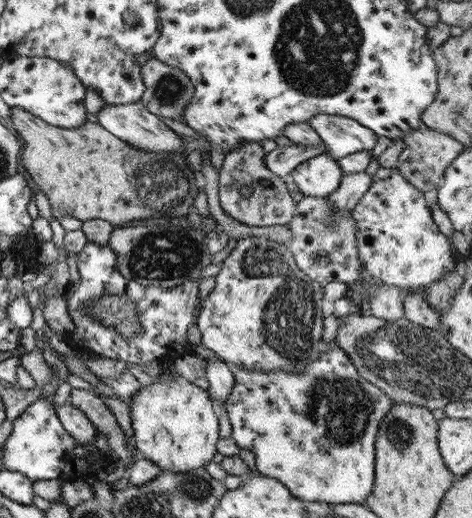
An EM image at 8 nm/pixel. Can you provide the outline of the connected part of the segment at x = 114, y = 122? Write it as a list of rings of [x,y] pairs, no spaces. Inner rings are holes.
[[[134,102],[124,105],[105,105],[97,114],[97,122],[107,132],[111,133],[121,140],[141,149],[143,151],[153,151],[155,153],[171,152],[179,153],[179,155],[186,155],[183,148],[183,142],[179,138],[179,134],[174,132],[161,121],[161,119],[154,114],[151,114],[145,106],[140,102]]]

